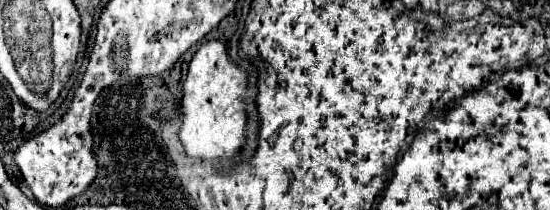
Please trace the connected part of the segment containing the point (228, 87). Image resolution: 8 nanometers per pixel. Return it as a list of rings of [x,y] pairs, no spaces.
[[[221,41],[203,43],[189,63],[189,75],[183,85],[181,99],[183,125],[179,137],[189,155],[201,159],[231,157],[245,145],[245,89],[247,75],[229,61],[225,45]]]

